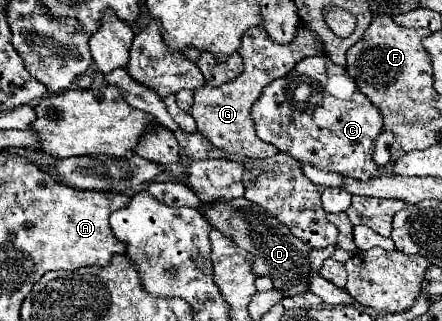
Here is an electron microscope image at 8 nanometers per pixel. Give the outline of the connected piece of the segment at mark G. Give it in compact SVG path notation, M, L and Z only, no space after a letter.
M252 26L246 30L242 44L238 48L242 60L244 60L244 72L234 78L232 82L226 82L218 88L204 84L200 88L194 90L194 102L190 106L190 114L194 116L196 124L198 124L198 132L204 134L214 146L230 152L230 154L244 154L248 158L270 158L274 154L278 154L278 148L274 148L272 144L258 140L256 130L254 130L254 120L252 120L252 106L256 104L256 100L260 98L262 90L276 78L286 76L296 62L304 60L306 56L324 56L324 44L320 42L318 34L314 34L314 30L310 30L308 26L298 26L294 42L288 44L280 44L274 42L266 30L262 30L262 26Z

